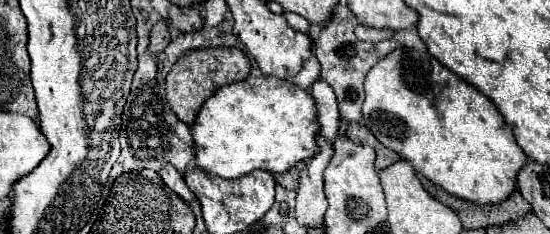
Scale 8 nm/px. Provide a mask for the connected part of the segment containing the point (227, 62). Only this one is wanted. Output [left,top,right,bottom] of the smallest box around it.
[166,48,250,126]

